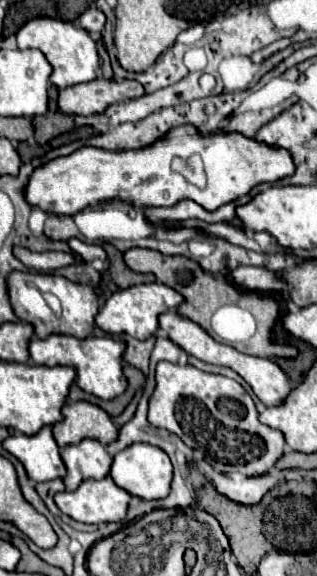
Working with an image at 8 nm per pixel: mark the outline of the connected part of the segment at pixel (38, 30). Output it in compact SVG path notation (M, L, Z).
M33 18L25 26L21 26L21 30L17 32L17 46L19 46L19 50L37 48L45 54L45 58L53 66L51 82L57 88L91 82L99 76L101 58L97 54L93 38L83 28L75 28L71 22L53 20L53 18Z

